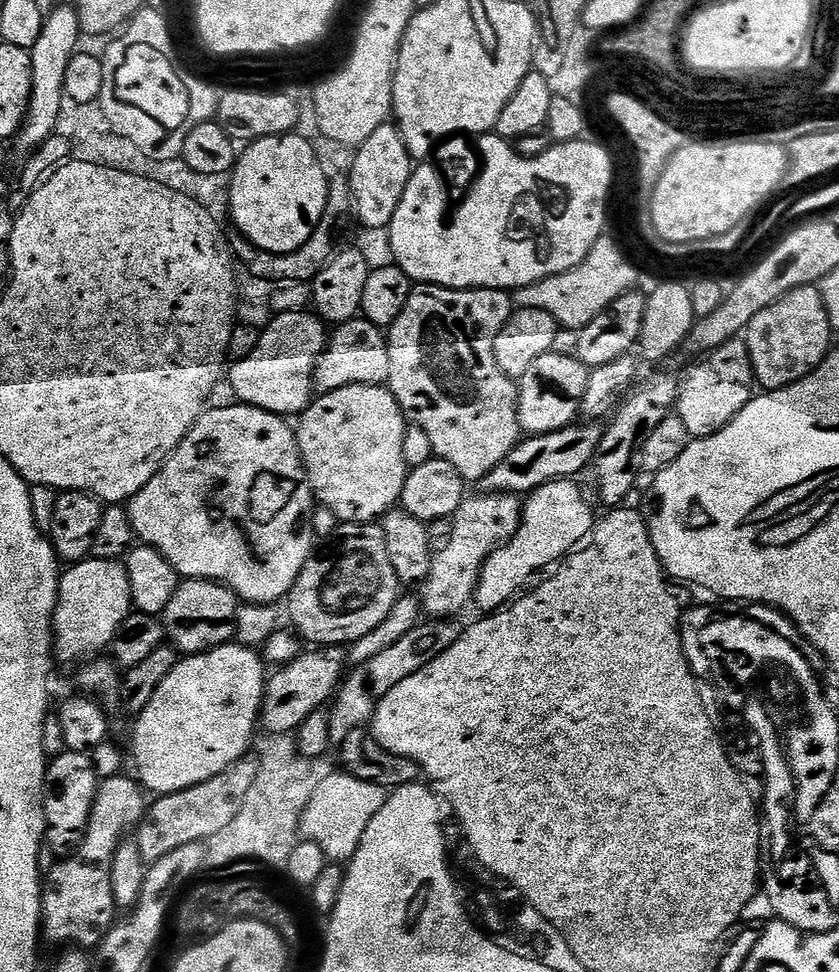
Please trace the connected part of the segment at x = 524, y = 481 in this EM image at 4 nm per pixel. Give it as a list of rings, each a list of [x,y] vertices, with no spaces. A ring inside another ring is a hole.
[[[573,422],[562,430],[547,432],[541,436],[528,436],[515,444],[486,474],[478,481],[478,488],[484,494],[527,494],[551,480],[567,480],[579,477],[584,467],[593,463],[600,439],[604,436],[604,428],[596,422]]]

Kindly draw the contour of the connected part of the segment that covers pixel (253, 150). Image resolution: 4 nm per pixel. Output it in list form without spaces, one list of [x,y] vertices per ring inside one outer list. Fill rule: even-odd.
[[[297,134],[267,136],[251,141],[245,148],[248,149],[239,153],[236,167],[230,173],[232,185],[228,188],[227,207],[230,209],[231,227],[262,252],[272,252],[276,256],[297,252],[312,237],[318,222],[326,216],[329,178],[318,164],[312,141],[303,140]]]

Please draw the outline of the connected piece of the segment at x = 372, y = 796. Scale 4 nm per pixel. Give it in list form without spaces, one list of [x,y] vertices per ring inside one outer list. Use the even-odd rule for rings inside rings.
[[[335,774],[322,781],[309,797],[308,805],[305,806],[304,813],[300,817],[299,831],[302,833],[303,839],[313,840],[320,846],[329,861],[347,862],[358,850],[358,846],[362,842],[362,834],[366,834],[366,826],[370,826],[374,814],[378,814],[378,810],[382,810],[385,799],[385,789],[379,783],[360,780],[354,775]]]

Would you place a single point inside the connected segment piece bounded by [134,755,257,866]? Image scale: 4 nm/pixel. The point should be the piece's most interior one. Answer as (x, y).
(194, 815)

